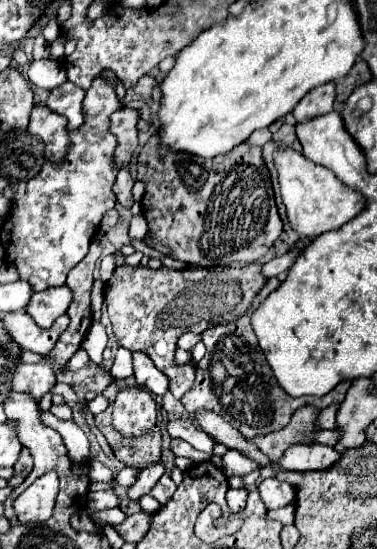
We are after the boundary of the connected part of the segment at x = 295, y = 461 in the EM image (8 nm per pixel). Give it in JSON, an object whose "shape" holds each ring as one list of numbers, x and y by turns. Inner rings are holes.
{"shape":[[295,444,293,448,289,448,289,452,285,452,285,456,281,456,277,466,281,470,301,470,301,472,325,470,331,464,335,464,337,458,339,454,331,446]]}

